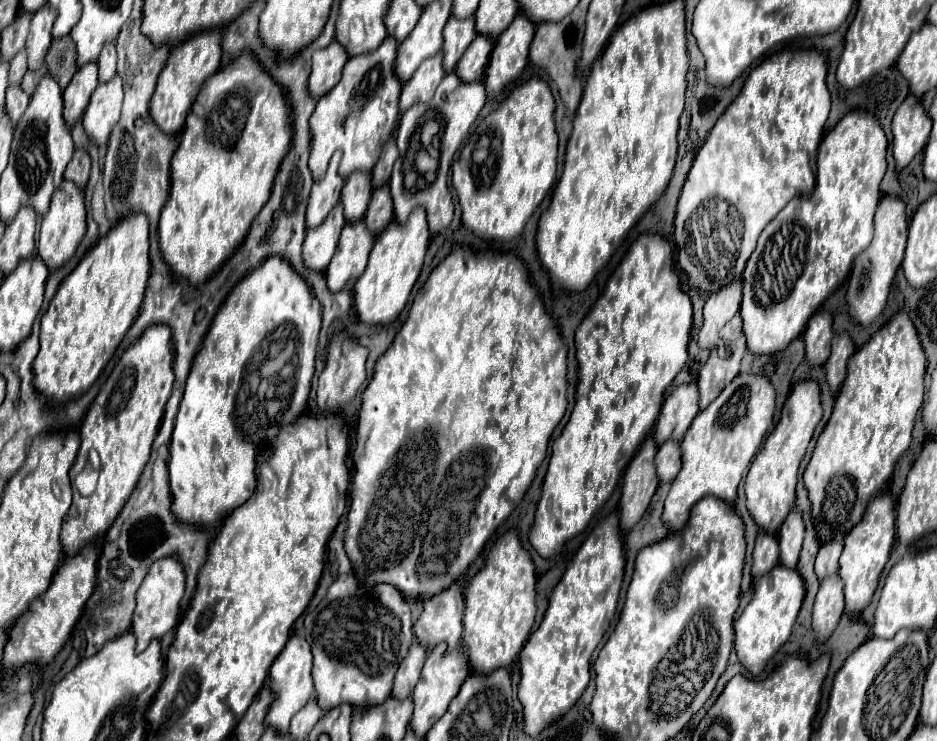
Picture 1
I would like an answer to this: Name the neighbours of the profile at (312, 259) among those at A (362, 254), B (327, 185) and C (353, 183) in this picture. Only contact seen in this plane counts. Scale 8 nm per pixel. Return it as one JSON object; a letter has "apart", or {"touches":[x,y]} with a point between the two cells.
{"A":{"touches":[335,247]},"B":{"touches":[323,219]},"C":{"touches":[343,211]}}

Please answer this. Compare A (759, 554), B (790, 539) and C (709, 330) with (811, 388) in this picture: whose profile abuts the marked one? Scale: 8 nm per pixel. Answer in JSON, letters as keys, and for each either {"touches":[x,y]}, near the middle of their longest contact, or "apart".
{"A":{"touches":[768,532]},"B":{"touches":[785,519]},"C":"apart"}

